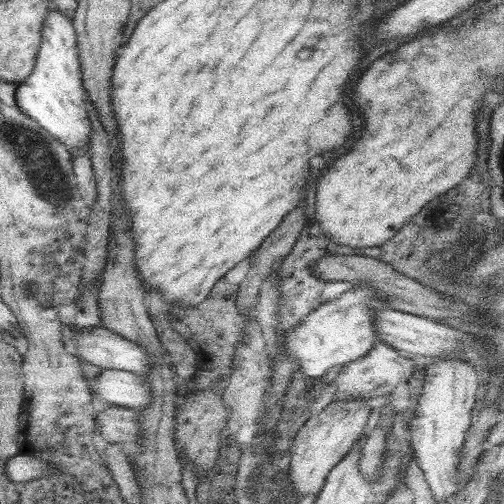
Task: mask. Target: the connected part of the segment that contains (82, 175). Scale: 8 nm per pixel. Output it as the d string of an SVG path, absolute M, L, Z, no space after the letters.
M47 9L45 13L42 27L41 27L41 42L38 46L38 51L35 55L35 62L31 72L27 75L27 78L23 80L23 82L19 82L14 90L14 104L15 106L23 113L26 117L33 119L33 122L36 122L38 128L41 130L45 130L47 135L51 136L51 138L56 138L67 150L70 154L70 165L71 165L71 174L72 174L72 184L78 190L80 194L81 200L88 206L90 211L90 206L94 203L94 198L96 195L95 192L95 181L94 176L92 173L92 166L90 163L90 152L88 151L88 135L91 134L91 123L88 121L86 110L85 110L85 103L87 102L87 96L85 95L84 88L82 87L82 80L80 77L80 64L76 49L76 36L74 33L74 28L72 27L72 22L70 21L69 17L66 17L64 14L58 13L56 10Z

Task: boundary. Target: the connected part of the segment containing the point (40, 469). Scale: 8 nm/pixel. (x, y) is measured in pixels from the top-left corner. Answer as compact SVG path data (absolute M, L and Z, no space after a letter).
M17 454L11 456L5 466L3 473L5 477L14 484L18 482L27 482L31 479L43 478L49 476L51 472L57 472L49 462L43 462L39 459L33 459L32 456Z

